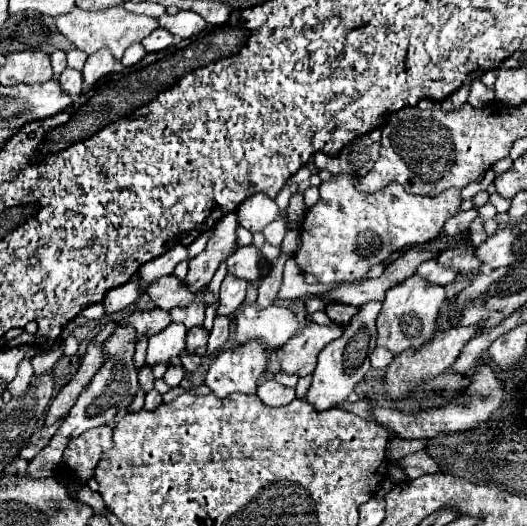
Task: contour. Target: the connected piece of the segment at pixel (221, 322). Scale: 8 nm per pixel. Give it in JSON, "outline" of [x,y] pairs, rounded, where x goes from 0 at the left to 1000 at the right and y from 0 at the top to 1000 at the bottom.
{"outline":[[[408,603],[408,618],[404,618],[404,629],[397,637],[397,656],[393,656],[393,675],[404,675],[412,671],[416,663],[423,663],[431,641],[435,641],[435,603]]]}

